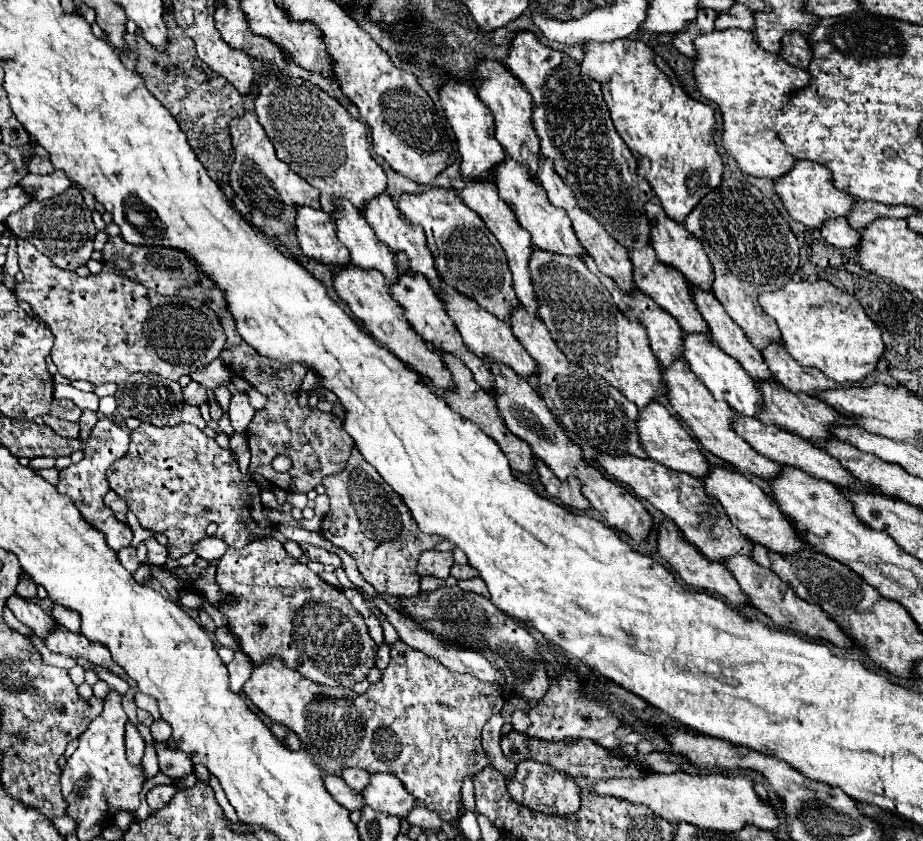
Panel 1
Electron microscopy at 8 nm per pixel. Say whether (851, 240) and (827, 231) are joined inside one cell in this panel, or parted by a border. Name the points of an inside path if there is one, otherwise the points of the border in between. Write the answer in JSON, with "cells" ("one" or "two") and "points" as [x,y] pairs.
{"cells":"one","points":[[839,231]]}

